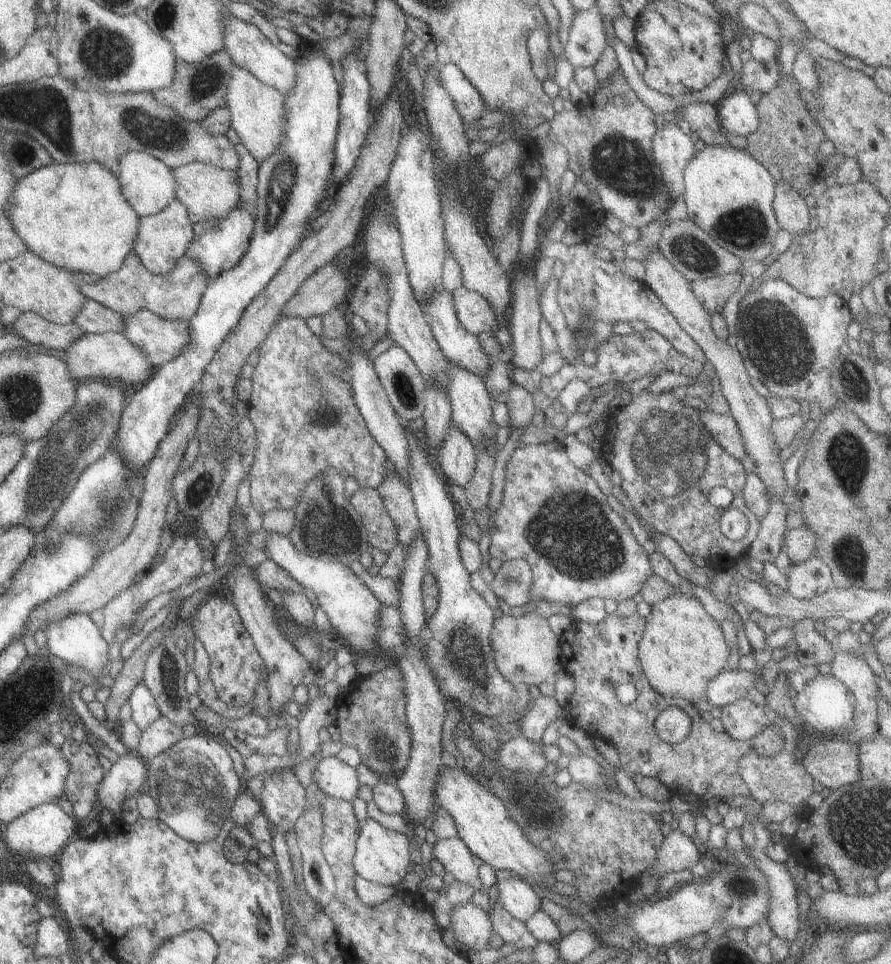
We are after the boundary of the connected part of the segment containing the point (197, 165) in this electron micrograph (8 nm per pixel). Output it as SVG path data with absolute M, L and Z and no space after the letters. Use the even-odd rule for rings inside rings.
M194 161L171 168L172 176L176 180L176 199L186 206L188 217L192 224L213 222L217 218L228 216L230 210L240 206L240 184L238 172L222 169L205 162Z

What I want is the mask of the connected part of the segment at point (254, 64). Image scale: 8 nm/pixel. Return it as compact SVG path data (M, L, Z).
M234 15L224 18L224 50L229 52L234 63L251 72L260 82L277 88L284 96L296 86L296 64L275 44L272 44L257 26L242 22Z

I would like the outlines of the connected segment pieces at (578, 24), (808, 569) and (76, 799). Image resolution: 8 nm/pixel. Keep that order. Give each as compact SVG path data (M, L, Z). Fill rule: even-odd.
M595 4L575 13L564 55L574 69L593 67L608 44L603 18Z
M818 557L794 563L787 577L786 592L797 599L811 599L836 587L830 567Z
M68 737L60 750L70 766L63 794L72 803L73 818L83 825L88 814L94 810L98 784L106 771L100 766L98 750L88 742L78 742Z

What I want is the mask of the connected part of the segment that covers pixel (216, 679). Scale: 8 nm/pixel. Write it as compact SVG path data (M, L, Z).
M222 590L210 596L191 617L196 640L202 642L209 656L210 678L215 686L218 698L229 707L246 706L252 698L260 678L266 680L264 662L254 646L254 642L242 624L239 612L234 604L224 596Z

